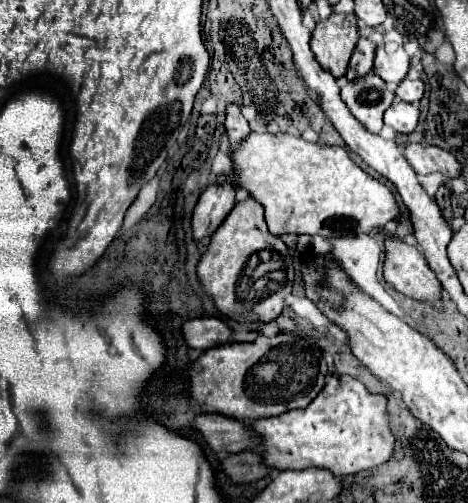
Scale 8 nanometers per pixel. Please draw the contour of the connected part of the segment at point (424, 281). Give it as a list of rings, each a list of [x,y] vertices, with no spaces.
[[[397,235],[385,237],[383,275],[385,281],[399,293],[419,301],[429,301],[439,307],[441,285],[435,273],[429,269],[421,251]]]

